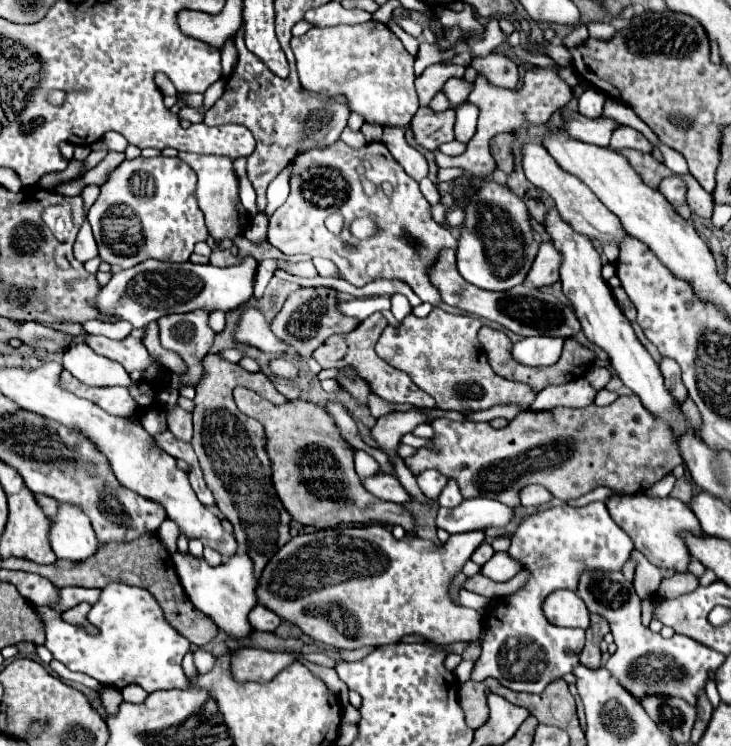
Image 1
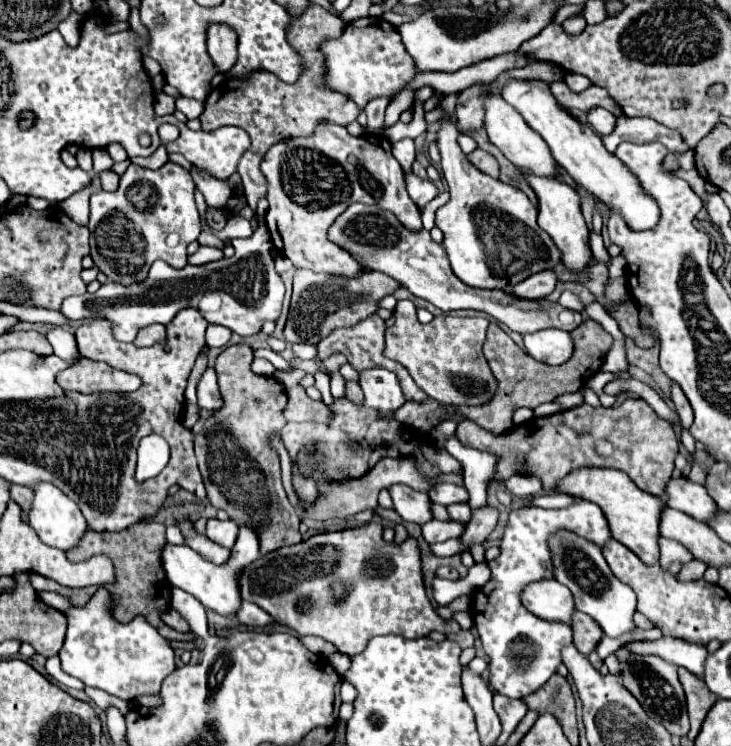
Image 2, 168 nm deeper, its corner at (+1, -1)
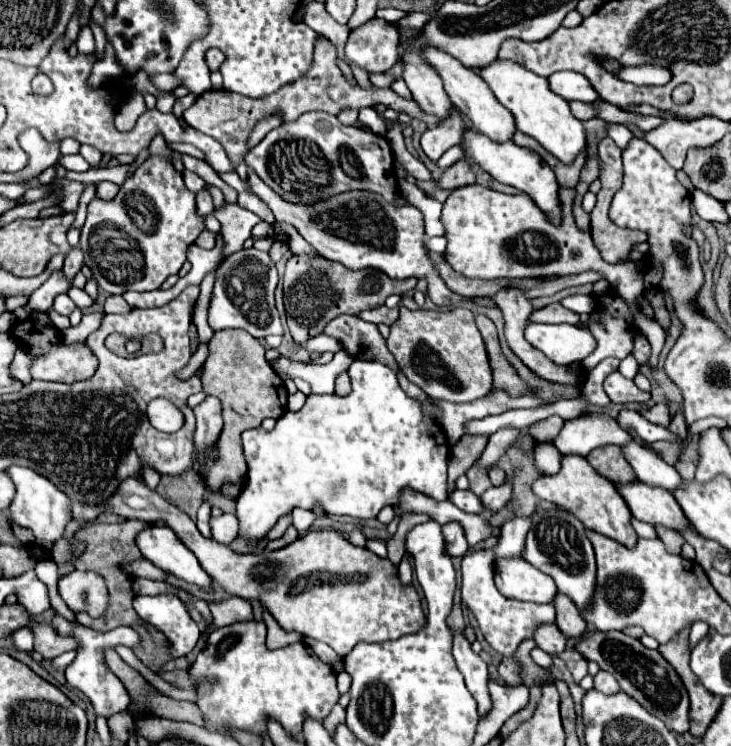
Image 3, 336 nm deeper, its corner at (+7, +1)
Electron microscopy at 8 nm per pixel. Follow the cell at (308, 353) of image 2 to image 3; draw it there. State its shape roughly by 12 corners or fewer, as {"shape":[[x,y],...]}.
{"shape":[[326,333],[312,337],[308,351],[340,351],[340,341]]}

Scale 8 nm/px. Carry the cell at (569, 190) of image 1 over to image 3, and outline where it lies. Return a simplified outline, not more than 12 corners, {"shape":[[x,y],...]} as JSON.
{"shape":[[432,45],[422,55],[452,105],[498,143],[516,131],[512,113],[478,73]]}

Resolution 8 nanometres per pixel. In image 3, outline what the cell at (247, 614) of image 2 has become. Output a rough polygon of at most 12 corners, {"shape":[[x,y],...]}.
{"shape":[[240,597],[210,601],[214,627],[252,619]]}

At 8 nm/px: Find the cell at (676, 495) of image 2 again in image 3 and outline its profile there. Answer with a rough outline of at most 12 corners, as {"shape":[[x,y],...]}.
{"shape":[[638,441],[622,445],[636,477],[664,487],[680,487],[682,477]]}

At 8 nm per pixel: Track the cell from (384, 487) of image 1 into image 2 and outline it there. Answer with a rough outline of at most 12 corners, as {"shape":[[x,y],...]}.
{"shape":[[406,485],[388,491],[404,521],[432,519],[428,493]]}

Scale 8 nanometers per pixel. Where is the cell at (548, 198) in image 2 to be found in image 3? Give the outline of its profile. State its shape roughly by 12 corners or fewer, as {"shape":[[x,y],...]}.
{"shape":[[466,129],[464,155],[560,221],[558,181],[538,153]]}

